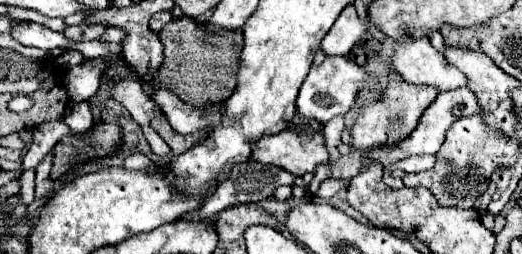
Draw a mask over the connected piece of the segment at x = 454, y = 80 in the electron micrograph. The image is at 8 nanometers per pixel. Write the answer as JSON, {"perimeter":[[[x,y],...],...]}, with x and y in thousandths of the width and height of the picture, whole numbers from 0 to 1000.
{"perimeter":[[[820,142],[808,157],[759,157],[751,244],[774,315],[824,331],[843,362],[893,339],[893,299],[877,268],[858,268],[851,220],[828,181]]]}

